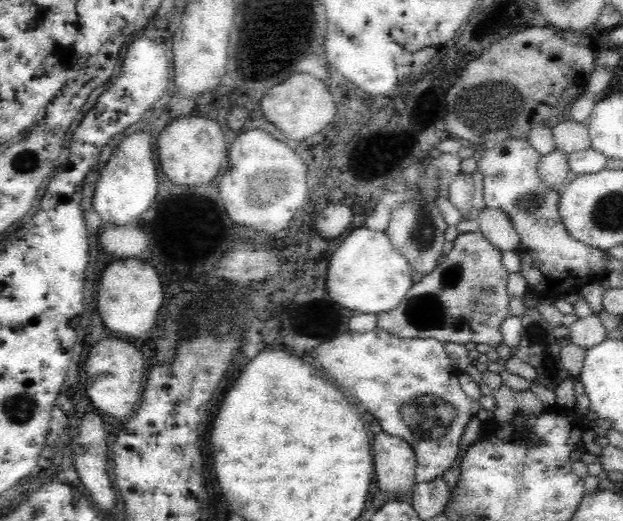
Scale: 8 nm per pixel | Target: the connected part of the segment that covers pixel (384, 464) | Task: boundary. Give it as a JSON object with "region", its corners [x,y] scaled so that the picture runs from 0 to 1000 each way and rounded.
{"region":[[[605,831],[599,843],[599,881],[602,881],[602,908],[608,940],[621,944],[621,954],[631,958],[657,958],[666,931],[666,900],[669,891],[668,871],[660,852],[650,843],[631,839],[621,831]]]}

